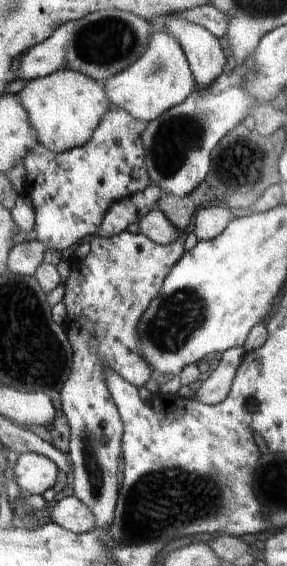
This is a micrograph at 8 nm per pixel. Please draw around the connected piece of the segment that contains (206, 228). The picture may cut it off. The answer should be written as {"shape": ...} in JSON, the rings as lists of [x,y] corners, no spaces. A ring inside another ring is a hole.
{"shape":[[[225,206],[207,207],[199,209],[195,213],[195,230],[193,234],[196,236],[197,242],[213,240],[218,234],[221,234],[229,221],[233,219],[229,208]]]}

